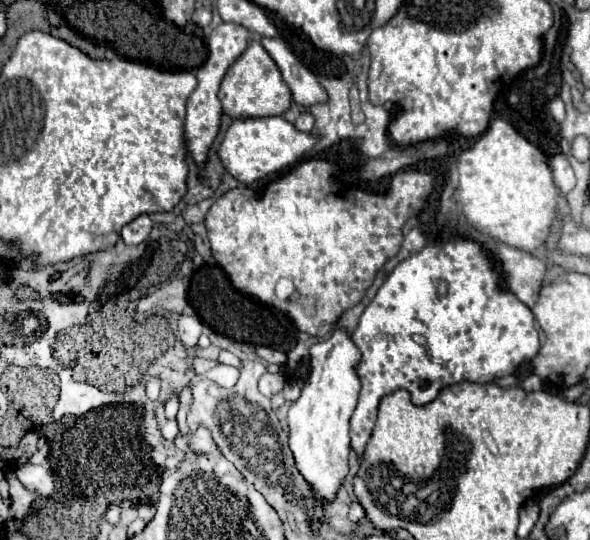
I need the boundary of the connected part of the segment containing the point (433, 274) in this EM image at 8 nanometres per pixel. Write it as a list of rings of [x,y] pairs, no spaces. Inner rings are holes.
[[[440,235],[426,243],[422,251],[396,265],[376,297],[364,309],[356,331],[352,333],[352,343],[362,353],[362,359],[356,365],[362,389],[356,411],[350,419],[352,449],[356,451],[358,461],[364,459],[364,449],[370,441],[382,397],[406,389],[412,403],[424,407],[432,403],[444,387],[458,381],[494,383],[500,377],[512,375],[522,361],[530,361],[540,349],[534,313],[514,293],[508,293],[502,287],[496,261],[484,253],[484,247],[478,241],[452,235]],[[418,339],[424,343],[416,343]]]

